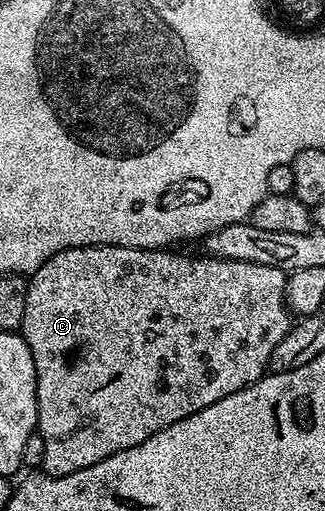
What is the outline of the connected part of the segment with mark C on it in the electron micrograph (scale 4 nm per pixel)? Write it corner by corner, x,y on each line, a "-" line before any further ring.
123,246
68,248
64,252
56,252
56,256
40,264
40,268
29,275
26,283
28,296
24,300
24,320
20,333
36,364
36,432
44,440
41,469
49,477
68,476
72,472
92,468
92,464
100,464
100,460
108,460
108,456
124,452
124,448
136,448
136,444
144,444
148,436
156,436
156,432
168,428
168,424
176,424
176,420
184,420
200,412
200,408
208,408
208,404
216,404
216,400
224,400
224,396
240,392
240,388
250,386
267,373
272,352
276,352
276,344
284,340
292,325
290,307
286,304
287,271
272,268
268,264
209,256
197,258
194,254
177,254
176,251
174,248
137,250

